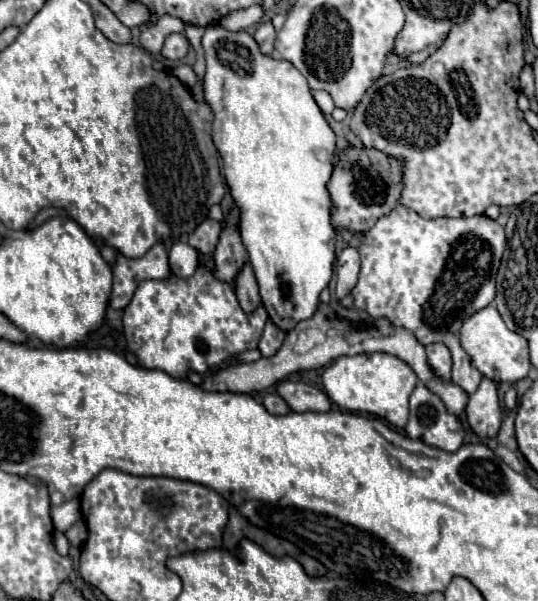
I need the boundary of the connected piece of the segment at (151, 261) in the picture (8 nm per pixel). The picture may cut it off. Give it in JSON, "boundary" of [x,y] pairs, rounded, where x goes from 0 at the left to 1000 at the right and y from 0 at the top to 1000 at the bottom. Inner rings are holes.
{"boundary":[[[292,404],[273,418],[273,424],[258,431],[236,431],[217,424],[210,441],[210,488],[206,488],[206,511],[232,514],[247,498],[247,488],[262,468],[292,464],[303,468],[318,458],[310,438],[310,418],[303,404]]]}

